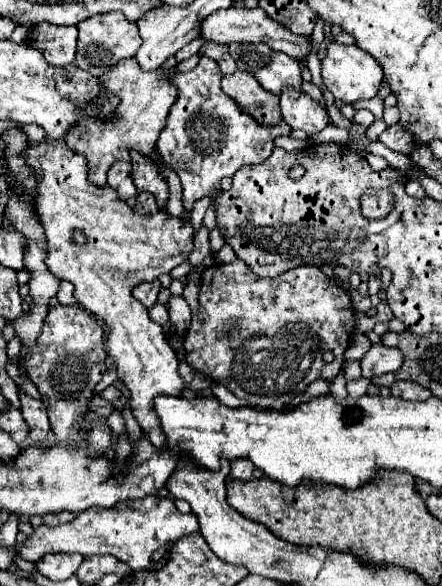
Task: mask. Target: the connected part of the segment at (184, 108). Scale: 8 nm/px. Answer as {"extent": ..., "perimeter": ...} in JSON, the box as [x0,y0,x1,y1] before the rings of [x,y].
{"extent":[156,57,292,213],"perimeter":[[[200,57],[198,65],[188,73],[174,73],[172,81],[178,87],[178,99],[172,105],[168,123],[156,141],[156,151],[182,181],[182,205],[188,213],[198,199],[218,191],[224,177],[234,177],[238,169],[266,161],[266,157],[272,155],[274,139],[290,135],[292,131],[284,121],[276,127],[262,127],[220,89],[220,79],[220,67],[210,57]]]}

